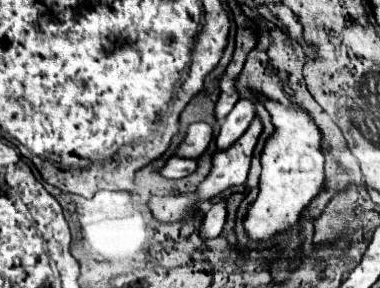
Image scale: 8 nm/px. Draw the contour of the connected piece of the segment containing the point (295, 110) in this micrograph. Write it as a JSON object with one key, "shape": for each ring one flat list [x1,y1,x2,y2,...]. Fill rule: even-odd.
{"shape":[[252,91,252,97,266,107,274,125,274,133,266,139,260,153,260,191,256,201,248,205,248,213,244,217,244,229,248,239,258,243,264,239,274,239,276,235,300,225,304,209,308,209,308,205,326,191,326,175,322,151,324,135,314,123,312,115,298,105,280,103,264,93]]}

